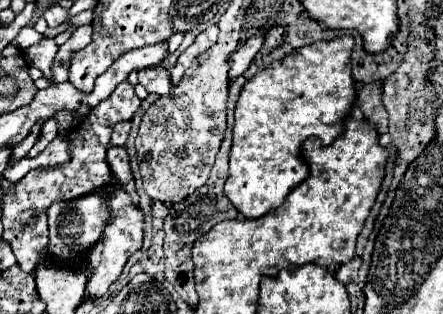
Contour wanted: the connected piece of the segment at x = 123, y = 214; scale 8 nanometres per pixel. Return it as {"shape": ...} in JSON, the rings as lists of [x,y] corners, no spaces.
{"shape":[[[118,189],[108,203],[110,203],[108,227],[104,229],[102,239],[96,243],[96,247],[92,247],[92,251],[88,253],[88,263],[92,263],[92,277],[86,285],[86,297],[102,297],[108,291],[108,287],[120,277],[128,257],[142,247],[144,215],[140,207],[134,207],[130,197],[122,189]]]}

